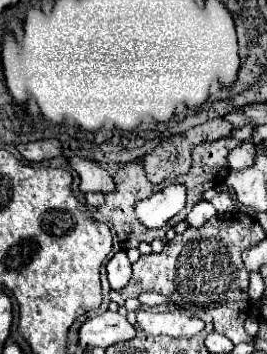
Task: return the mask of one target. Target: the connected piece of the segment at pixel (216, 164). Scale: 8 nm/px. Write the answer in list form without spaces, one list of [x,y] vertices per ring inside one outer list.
[[[222,137],[214,143],[200,143],[194,147],[192,169],[188,171],[188,175],[178,179],[178,183],[184,183],[188,189],[186,211],[202,201],[204,191],[224,183],[226,175],[230,173],[226,155],[234,147],[238,147],[238,141],[232,137]]]

